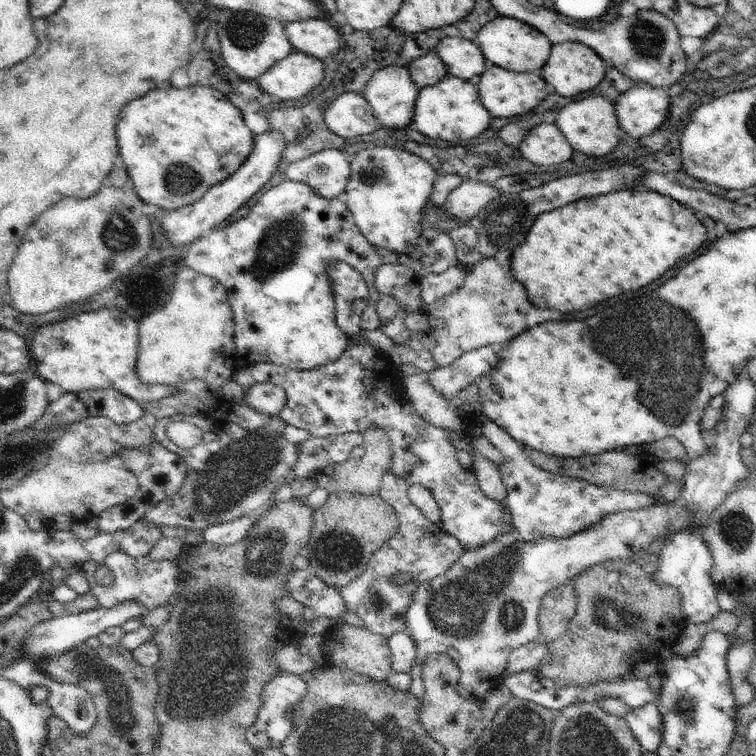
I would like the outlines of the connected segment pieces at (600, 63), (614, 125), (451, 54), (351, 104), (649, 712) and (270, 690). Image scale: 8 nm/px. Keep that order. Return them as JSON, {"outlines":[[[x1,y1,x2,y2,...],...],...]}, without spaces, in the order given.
{"outlines":[[[568,41,553,45,548,62,539,73,553,92,560,96,576,96,580,92,594,90,602,82,607,70,605,60,593,48,581,42]],[[590,95,586,99,568,103,556,115,555,123,564,134,565,139,572,145,572,148,588,154,588,156,610,154,620,139,626,135,620,128,615,104,600,95]],[[443,38,435,51,446,65,448,75,462,80,470,81,472,76,480,76,489,67,480,48,467,38]],[[360,93,341,94,326,109,325,125,339,137,350,140,362,134,370,134,381,128,372,107]],[[657,700,630,710,625,719,644,753,656,753,663,739,663,722]],[[280,672,270,683,264,686,261,692,262,704,257,712,254,724,245,732,247,743,255,750,264,750,264,748,278,747,284,742,284,739,290,734,294,721,295,706,306,694,307,684,297,675,288,672]]]}

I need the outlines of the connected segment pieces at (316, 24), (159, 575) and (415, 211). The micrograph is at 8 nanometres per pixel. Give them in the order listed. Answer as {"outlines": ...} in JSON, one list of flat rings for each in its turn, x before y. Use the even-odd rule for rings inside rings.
{"outlines":[[[331,20,292,21,285,33,294,50,323,61,332,59,343,47,340,33]],[[120,550,105,558,102,567,96,561,85,562,80,569,89,582,89,592,96,597,100,607,112,608,129,600,138,601,145,609,154,610,171,600,178,590,181,562,171,562,164,558,153,561,149,554,139,559,128,556]],[[396,147,360,151,350,165,351,175,342,197,362,234,375,248,409,253,418,246,422,208,429,201,438,174,423,158]]]}

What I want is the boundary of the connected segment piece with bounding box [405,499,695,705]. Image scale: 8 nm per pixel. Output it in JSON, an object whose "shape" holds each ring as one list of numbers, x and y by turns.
{"shape":[[659,499,645,509,608,515,597,525,569,539,544,537,528,542,519,537,518,531,509,530,508,533,496,537,496,540,482,548,465,551,448,572,438,575,430,582,422,583,411,594,411,603,405,619,407,631,417,646,417,657,410,672,409,692,422,699,425,693,423,664,434,653,448,653,461,672,457,693,467,701,481,705,486,692,503,682,502,678,511,652,523,644,536,640,539,635,537,618,543,596,561,584,572,583,572,578,595,564,612,559,627,559,639,550,647,549,657,538,663,538,668,542,674,533,683,531,694,522,693,516,687,513,683,501,676,501,672,505,668,501]]}

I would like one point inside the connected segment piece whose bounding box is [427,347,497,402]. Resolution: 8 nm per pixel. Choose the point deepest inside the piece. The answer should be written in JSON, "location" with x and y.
{"location":[449,381]}

